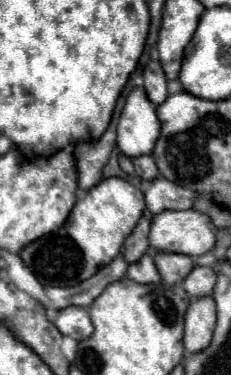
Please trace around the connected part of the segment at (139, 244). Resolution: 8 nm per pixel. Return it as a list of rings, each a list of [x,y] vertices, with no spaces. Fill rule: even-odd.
[[[144,214],[142,220],[138,222],[138,226],[134,228],[134,232],[126,238],[124,242],[124,250],[122,256],[126,260],[126,264],[134,264],[140,260],[142,254],[148,252],[148,226],[150,226],[150,214]]]

